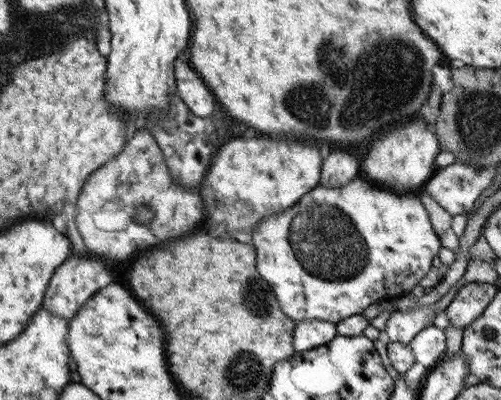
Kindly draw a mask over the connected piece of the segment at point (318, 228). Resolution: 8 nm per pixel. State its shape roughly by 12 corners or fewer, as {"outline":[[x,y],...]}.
{"outline":[[359,174],[260,220],[284,315],[406,298],[440,247],[416,194]]}

